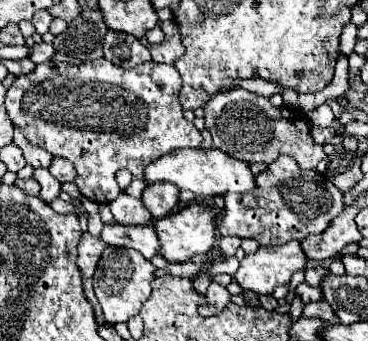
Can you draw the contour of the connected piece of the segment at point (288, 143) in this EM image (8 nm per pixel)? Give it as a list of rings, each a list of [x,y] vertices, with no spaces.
[[[236,88],[224,94],[214,94],[204,110],[206,130],[210,130],[214,138],[214,148],[220,148],[222,152],[244,160],[244,162],[274,162],[278,156],[288,154],[292,156],[304,170],[316,168],[322,158],[326,158],[326,152],[320,144],[314,142],[310,132],[310,122],[306,114],[298,108],[286,108],[286,106],[272,106],[268,98],[262,98],[258,94],[252,94],[248,90]]]

